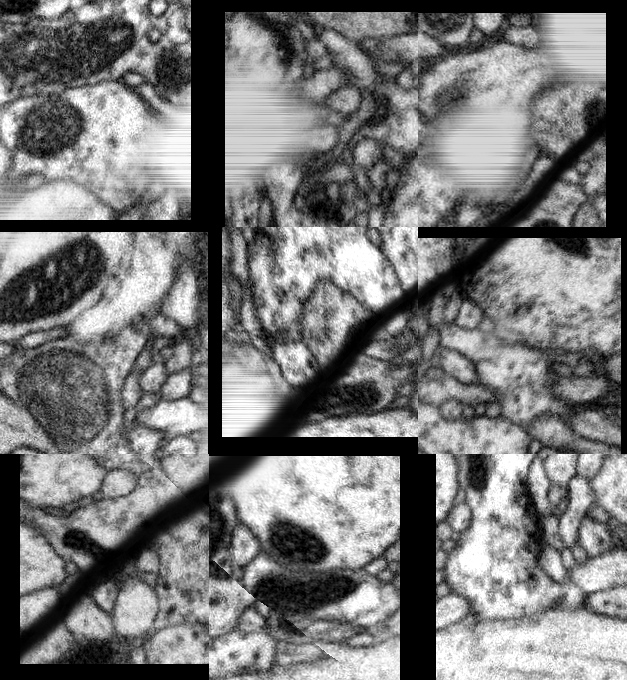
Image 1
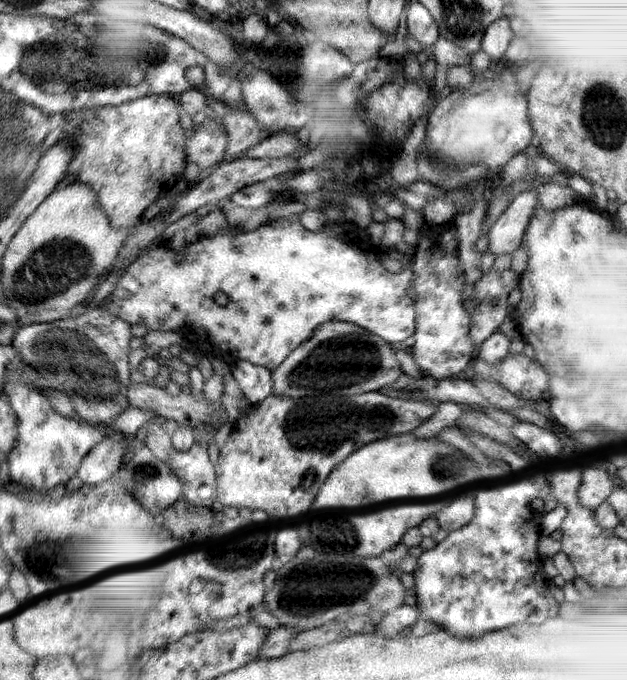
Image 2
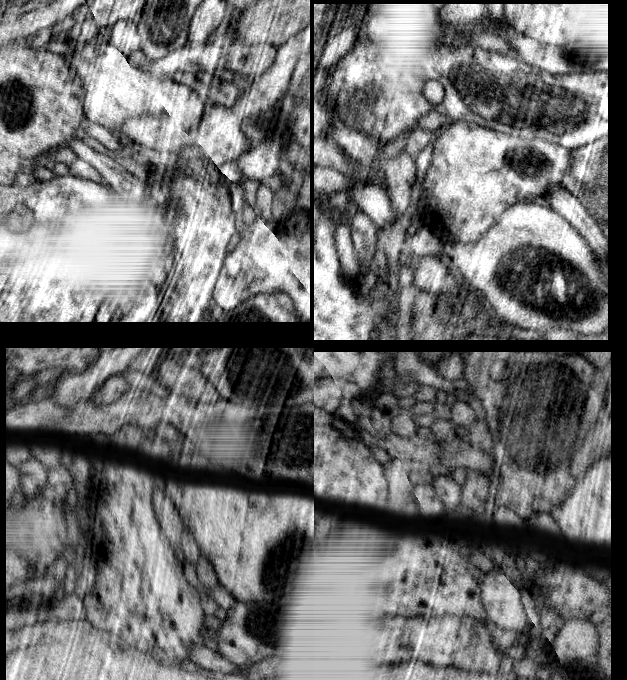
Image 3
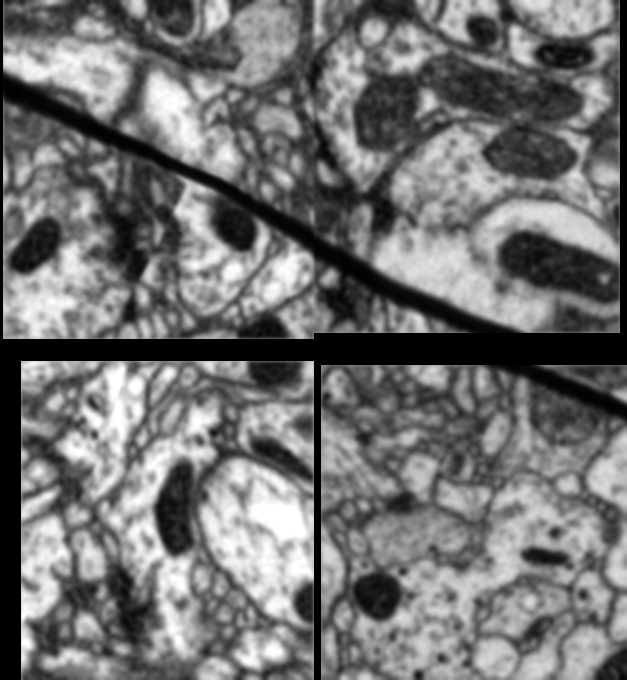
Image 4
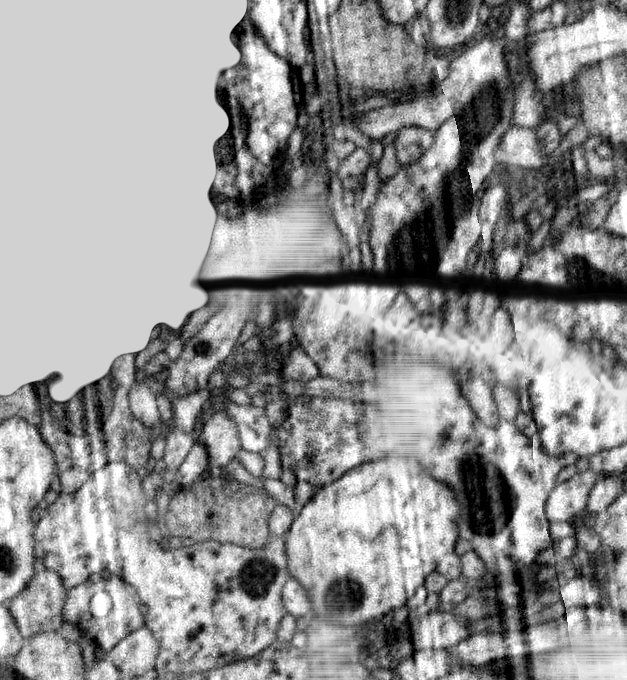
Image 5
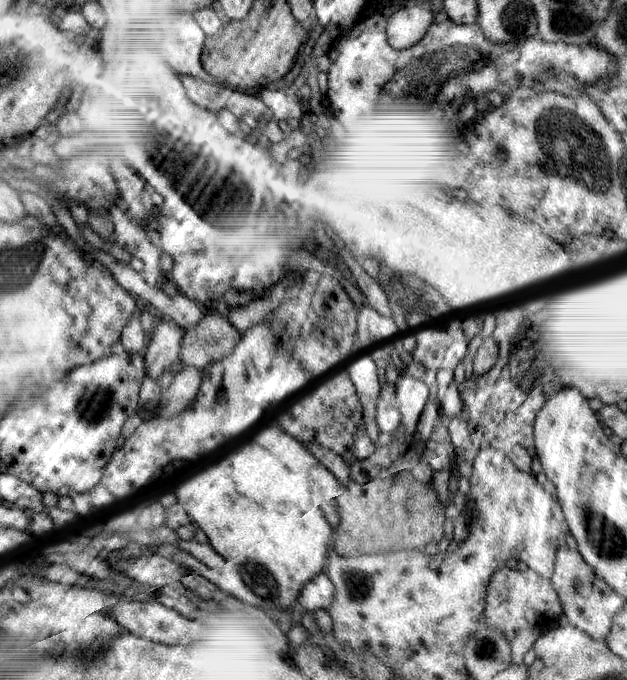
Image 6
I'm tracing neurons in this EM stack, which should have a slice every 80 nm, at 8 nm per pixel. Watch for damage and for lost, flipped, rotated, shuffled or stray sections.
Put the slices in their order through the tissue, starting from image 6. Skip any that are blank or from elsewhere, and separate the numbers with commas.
6, 5, 4, 1, 3, 2

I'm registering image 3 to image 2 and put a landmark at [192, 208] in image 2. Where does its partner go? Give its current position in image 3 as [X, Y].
[406, 243]

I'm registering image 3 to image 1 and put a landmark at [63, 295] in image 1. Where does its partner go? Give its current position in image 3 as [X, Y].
[544, 298]

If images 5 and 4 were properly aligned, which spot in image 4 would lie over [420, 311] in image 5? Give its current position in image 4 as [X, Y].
[210, 315]

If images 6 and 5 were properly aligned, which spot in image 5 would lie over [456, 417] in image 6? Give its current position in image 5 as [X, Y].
[176, 451]

